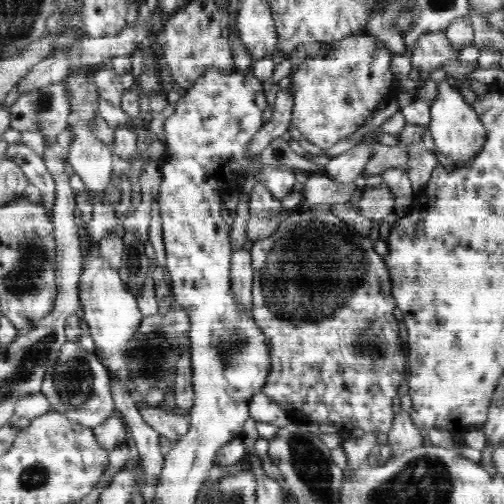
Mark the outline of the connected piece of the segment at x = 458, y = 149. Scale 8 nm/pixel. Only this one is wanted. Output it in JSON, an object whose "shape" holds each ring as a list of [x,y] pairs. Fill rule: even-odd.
{"shape":[[[452,81],[438,83],[438,94],[431,102],[430,122],[427,125],[434,139],[437,152],[445,154],[456,166],[466,166],[483,150],[487,139],[487,129],[484,128],[474,107],[466,102],[458,87]]]}

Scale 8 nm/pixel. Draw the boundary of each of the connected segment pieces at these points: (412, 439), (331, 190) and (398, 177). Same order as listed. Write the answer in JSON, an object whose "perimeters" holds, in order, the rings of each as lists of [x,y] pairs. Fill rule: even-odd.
{"perimeters":[[[[403,410],[395,414],[387,435],[387,442],[392,445],[392,456],[423,444],[424,433],[420,433],[420,428],[411,419],[410,412],[406,413]]],[[[310,173],[304,182],[302,189],[302,206],[307,204],[342,204],[354,201],[357,204],[363,190],[360,189],[354,182],[338,183],[338,181],[328,177],[326,173]]],[[[386,168],[380,175],[382,185],[390,188],[390,193],[395,198],[393,214],[396,214],[396,217],[400,216],[400,218],[406,216],[402,212],[406,212],[404,208],[408,208],[412,204],[412,198],[415,197],[406,168]]]]}

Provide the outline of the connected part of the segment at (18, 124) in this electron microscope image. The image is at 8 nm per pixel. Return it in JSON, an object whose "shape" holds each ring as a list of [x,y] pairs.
{"shape":[[[64,82],[49,84],[20,95],[10,108],[10,128],[18,132],[39,132],[45,144],[56,145],[56,136],[68,128],[71,113],[69,96]]]}

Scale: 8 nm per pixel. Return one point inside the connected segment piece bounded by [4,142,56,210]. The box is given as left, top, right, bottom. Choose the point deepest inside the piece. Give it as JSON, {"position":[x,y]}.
{"position":[33,166]}

